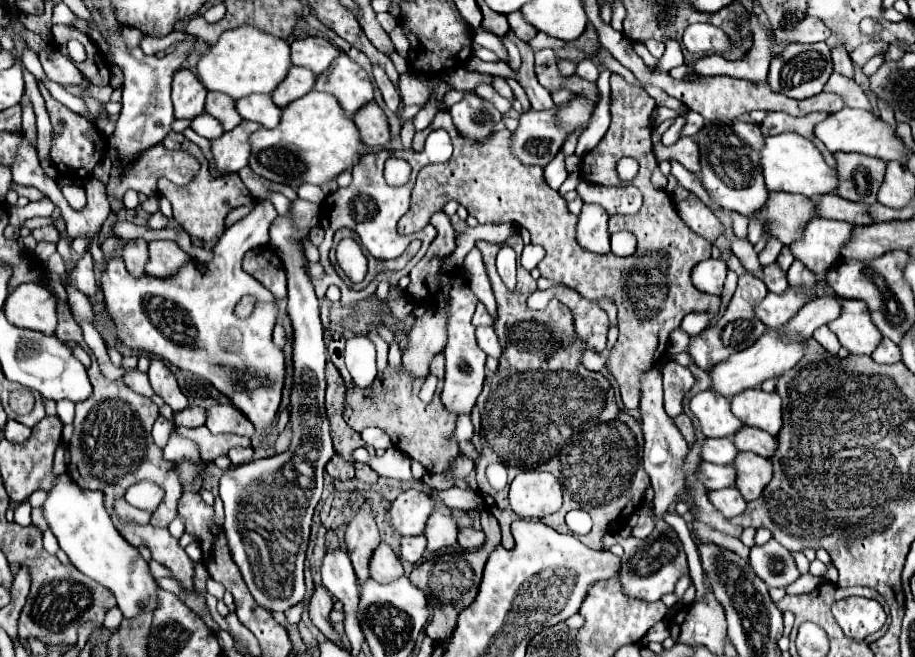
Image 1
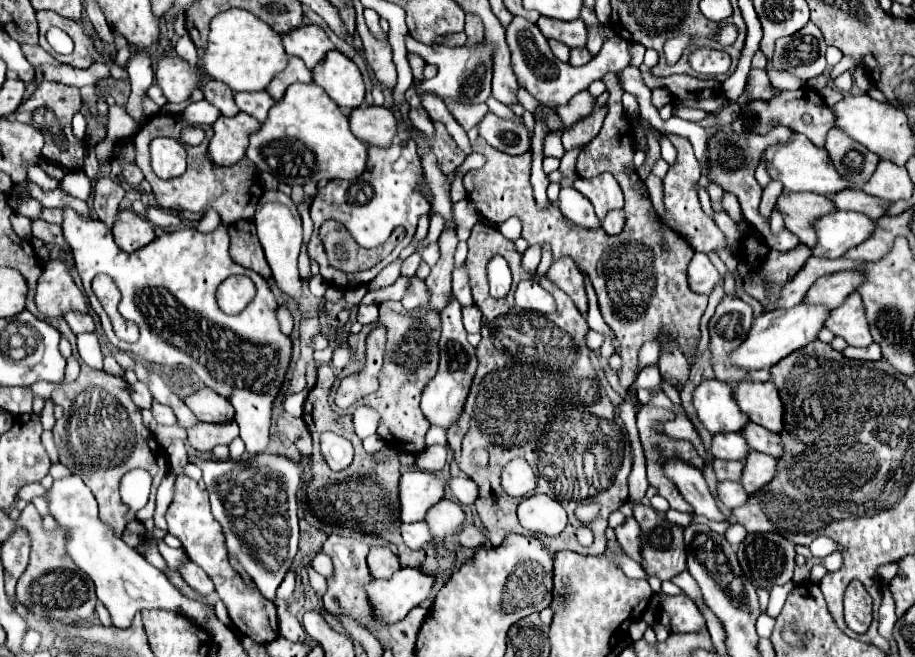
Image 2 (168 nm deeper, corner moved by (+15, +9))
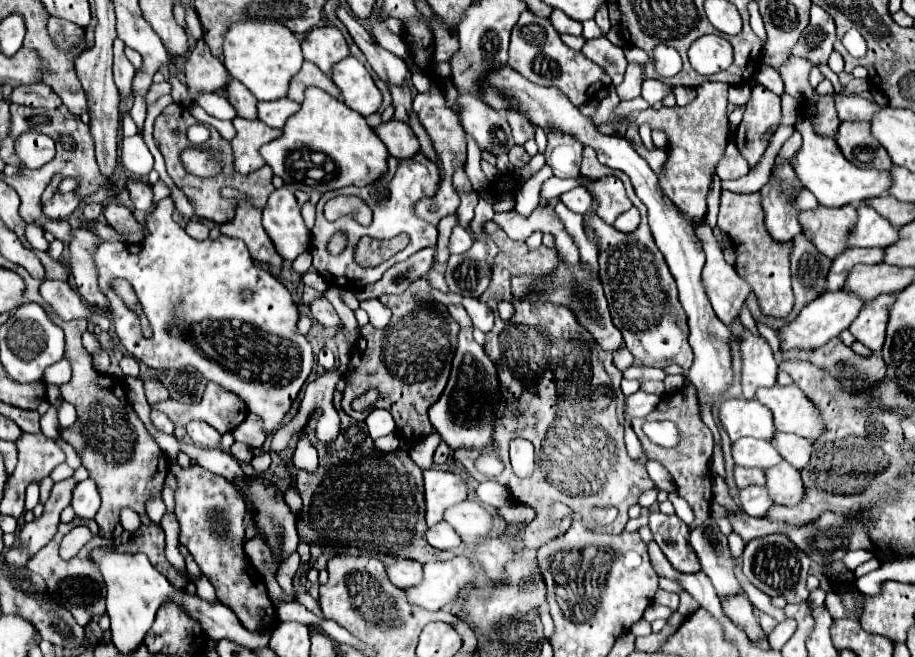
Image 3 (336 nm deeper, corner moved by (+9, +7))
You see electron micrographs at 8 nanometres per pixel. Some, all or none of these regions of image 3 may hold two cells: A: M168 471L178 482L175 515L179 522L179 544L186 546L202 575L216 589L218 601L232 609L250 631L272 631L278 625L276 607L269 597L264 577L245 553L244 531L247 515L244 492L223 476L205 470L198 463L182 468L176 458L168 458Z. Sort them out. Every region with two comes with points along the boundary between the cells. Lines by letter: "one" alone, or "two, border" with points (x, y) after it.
A: one

